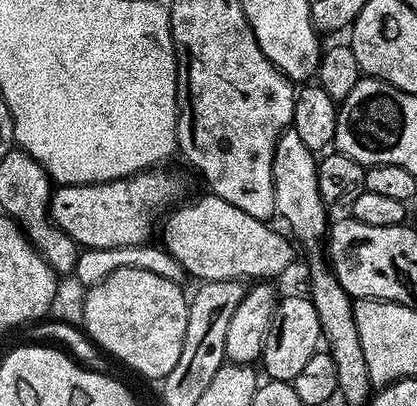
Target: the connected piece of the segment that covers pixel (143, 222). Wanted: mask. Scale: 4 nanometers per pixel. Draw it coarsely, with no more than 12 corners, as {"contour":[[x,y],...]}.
{"contour":[[164,170],[57,186],[52,222],[84,249],[133,247],[181,198]]}

